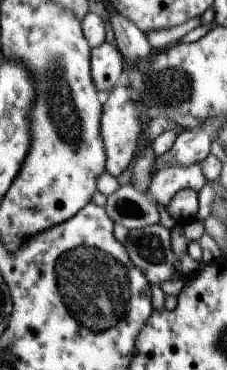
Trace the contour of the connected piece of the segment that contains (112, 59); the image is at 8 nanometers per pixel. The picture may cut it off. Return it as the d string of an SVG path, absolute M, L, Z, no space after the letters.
M105 41L96 48L90 49L90 76L96 91L109 91L119 75L122 55L116 47Z

